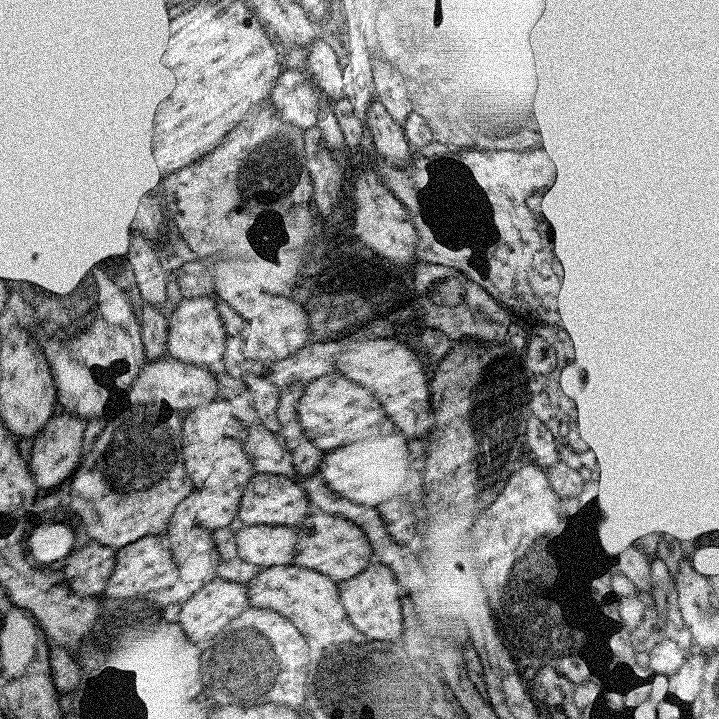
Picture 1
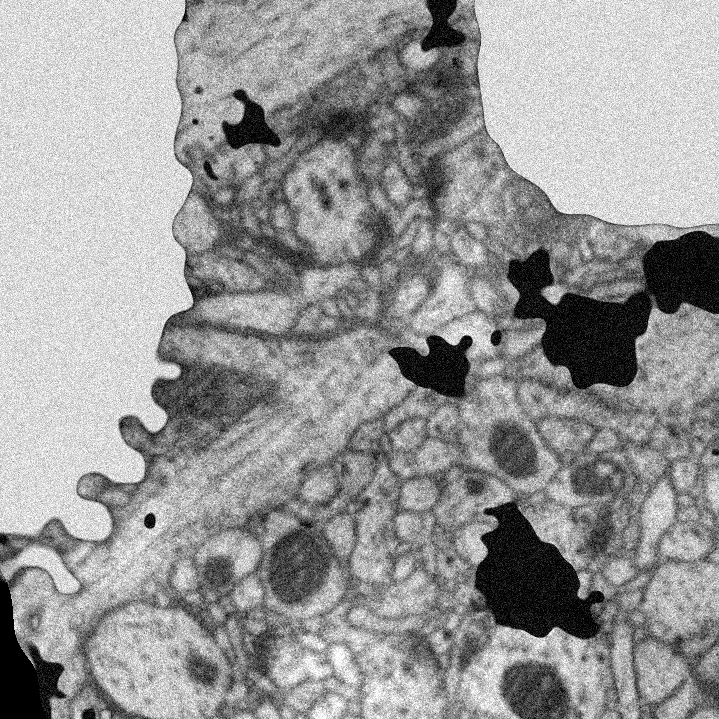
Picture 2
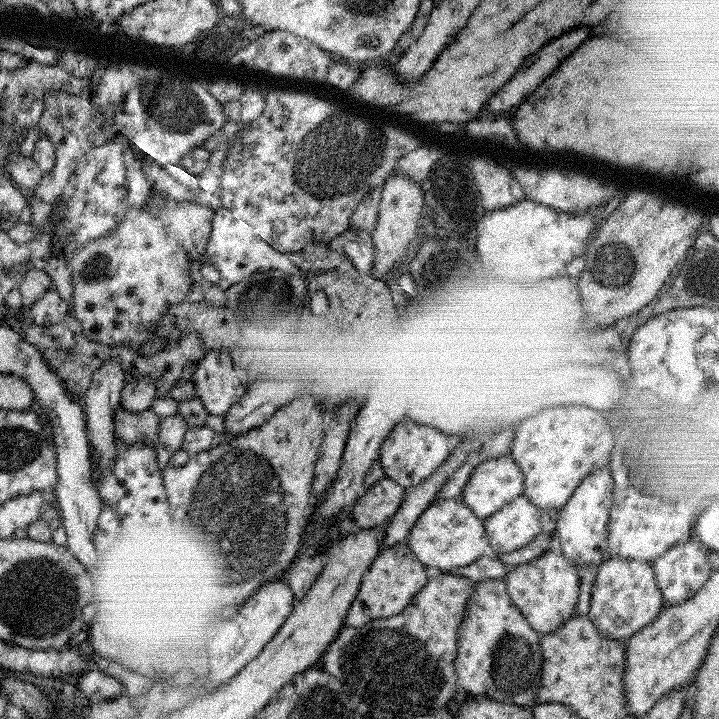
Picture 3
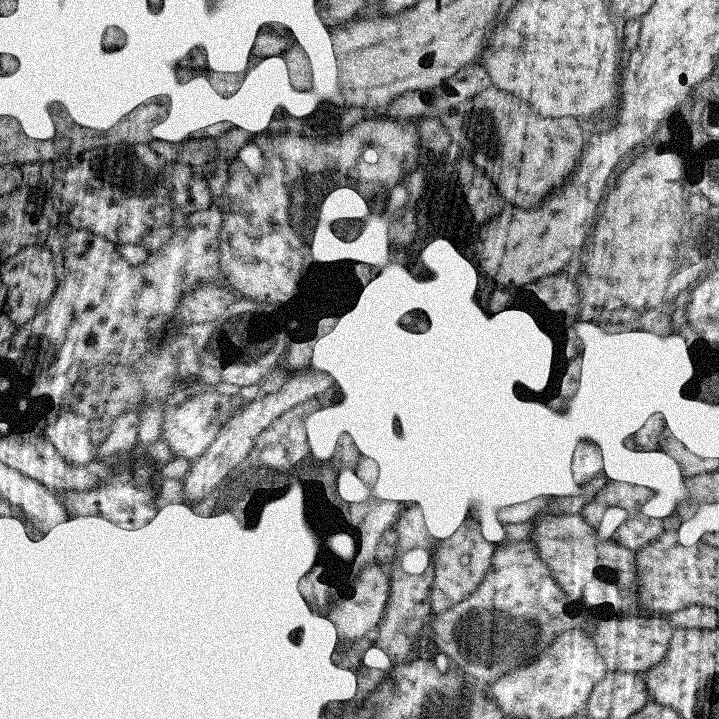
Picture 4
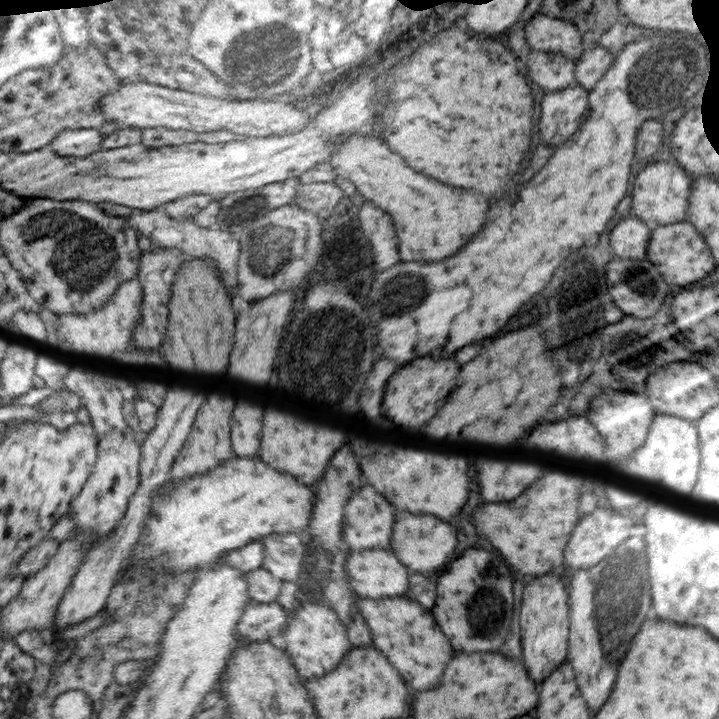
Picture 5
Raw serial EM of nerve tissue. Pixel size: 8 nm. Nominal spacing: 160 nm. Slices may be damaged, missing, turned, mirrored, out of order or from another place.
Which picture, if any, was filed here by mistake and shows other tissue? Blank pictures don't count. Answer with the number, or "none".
2

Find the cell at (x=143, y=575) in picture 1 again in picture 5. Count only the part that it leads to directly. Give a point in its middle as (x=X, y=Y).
(x=544, y=621)

